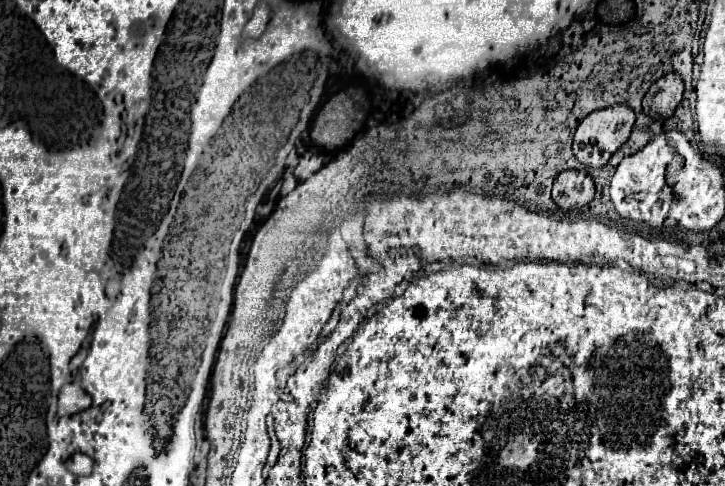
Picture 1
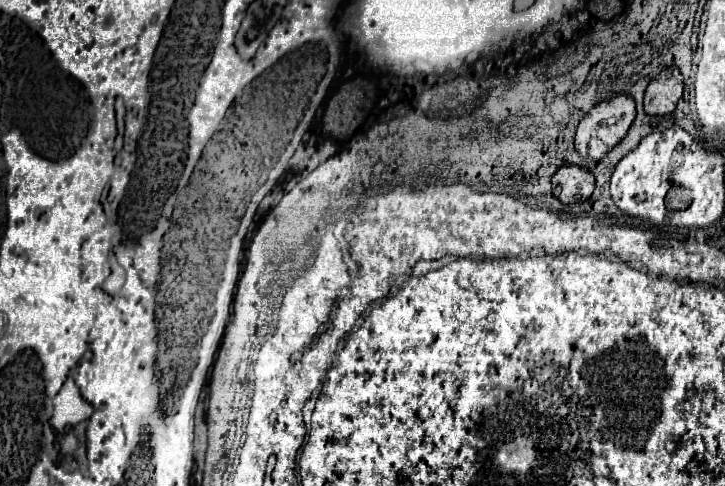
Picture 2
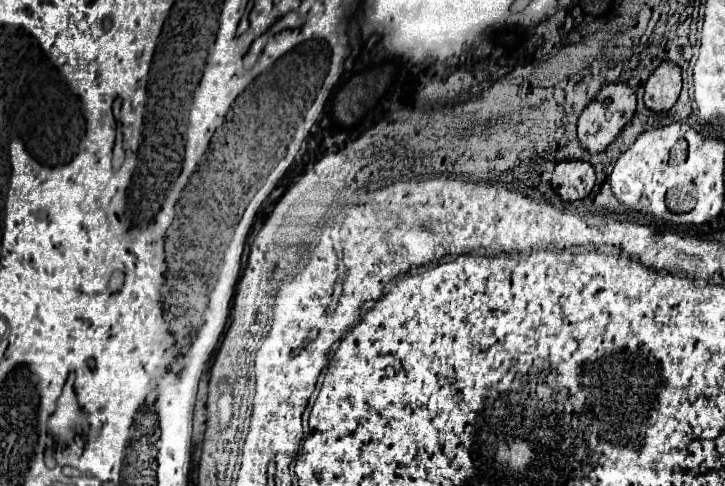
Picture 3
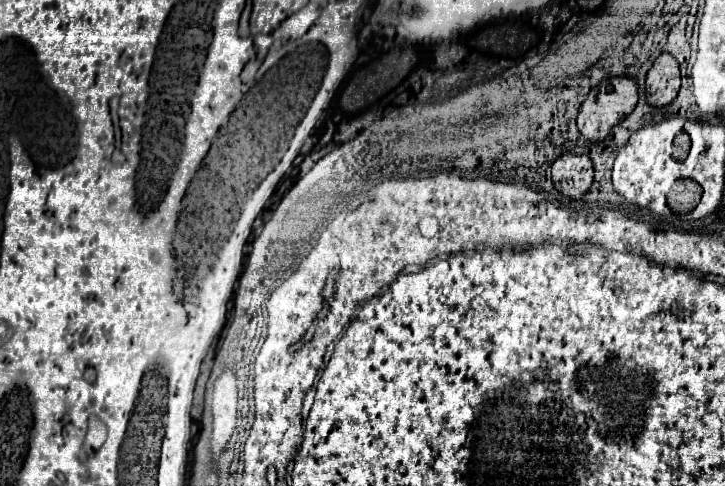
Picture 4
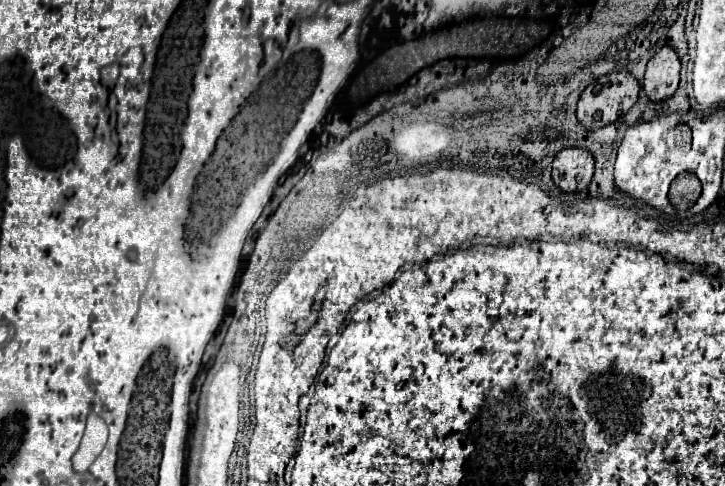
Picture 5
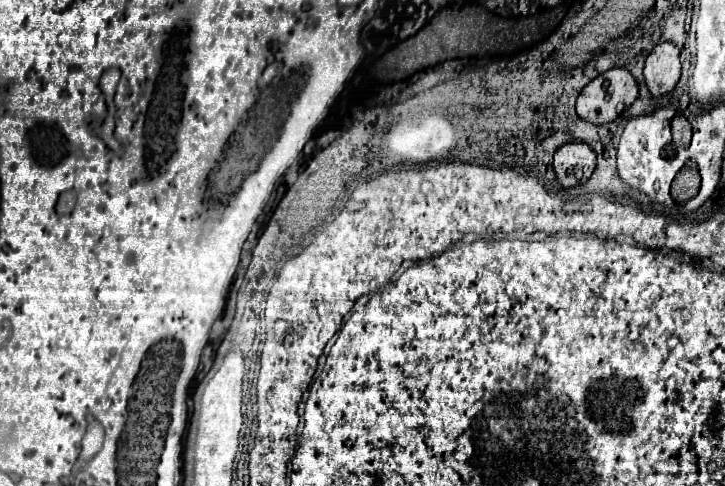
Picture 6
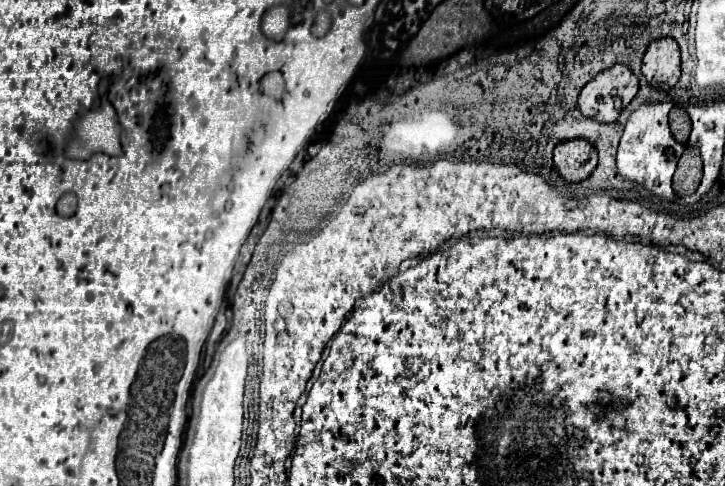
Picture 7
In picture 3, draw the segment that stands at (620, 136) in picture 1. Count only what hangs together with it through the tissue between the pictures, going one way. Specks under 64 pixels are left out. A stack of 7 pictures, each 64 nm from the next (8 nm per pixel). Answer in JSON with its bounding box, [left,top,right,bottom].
[578,84,636,154]

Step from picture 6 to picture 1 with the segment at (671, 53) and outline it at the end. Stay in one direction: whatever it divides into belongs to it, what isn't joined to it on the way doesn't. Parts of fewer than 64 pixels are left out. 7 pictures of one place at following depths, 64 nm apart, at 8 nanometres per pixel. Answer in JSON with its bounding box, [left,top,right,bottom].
[644,74,684,120]

